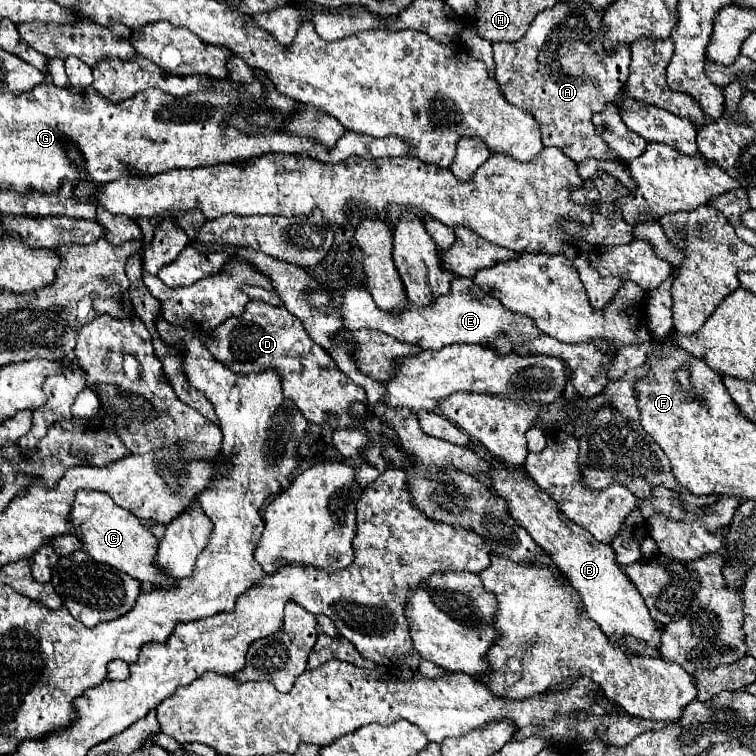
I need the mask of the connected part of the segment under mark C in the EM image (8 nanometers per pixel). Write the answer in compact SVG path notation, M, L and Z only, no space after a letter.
M79 489L71 509L71 521L79 529L79 539L83 541L85 551L91 553L95 561L111 565L141 583L153 583L155 587L163 589L173 589L177 585L173 577L167 577L155 569L155 553L159 549L159 541L151 529L143 525L141 519L137 519L133 513L127 513L127 509L115 505L107 493Z

